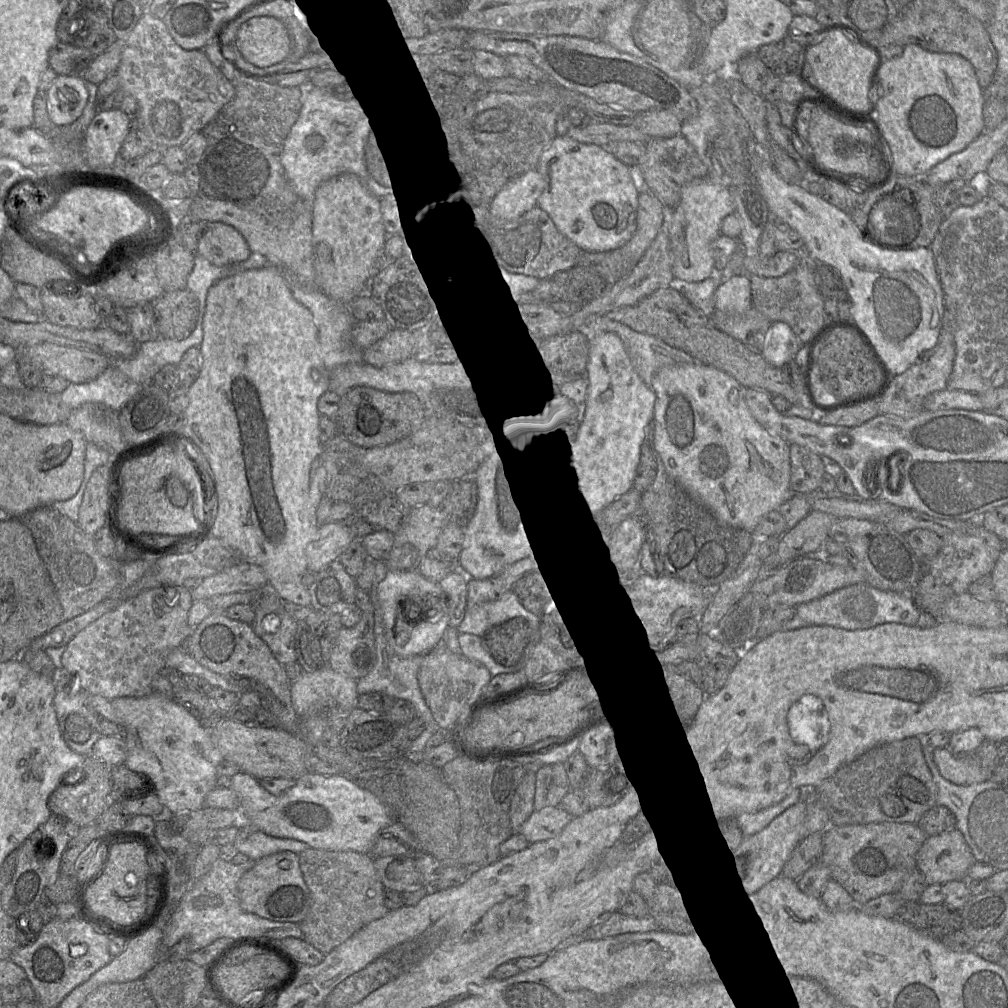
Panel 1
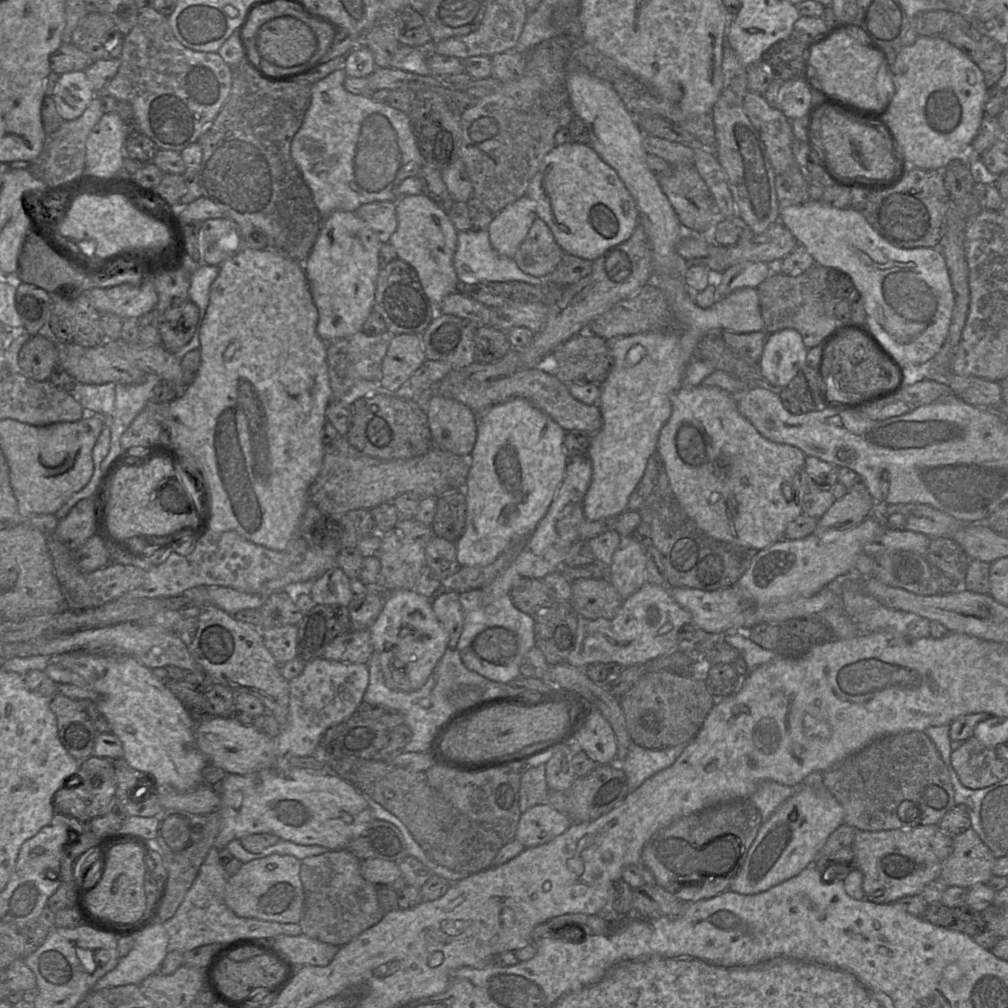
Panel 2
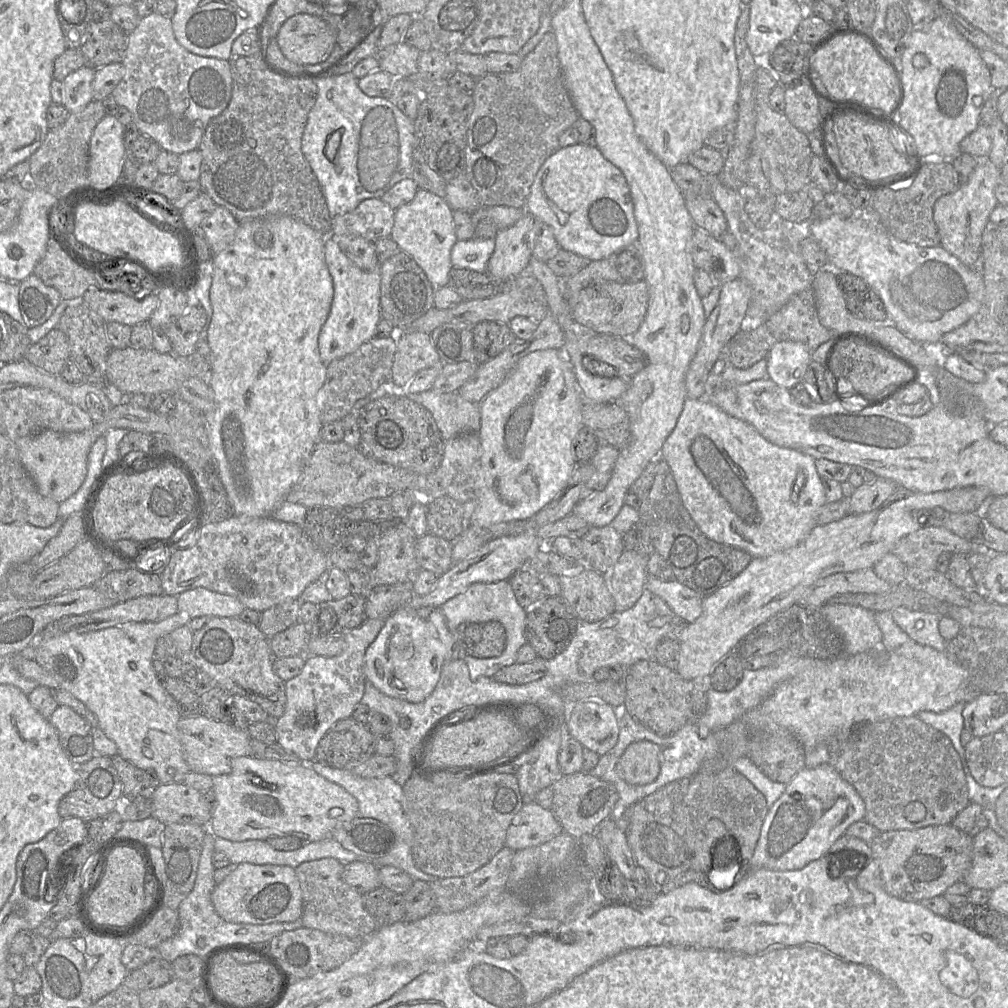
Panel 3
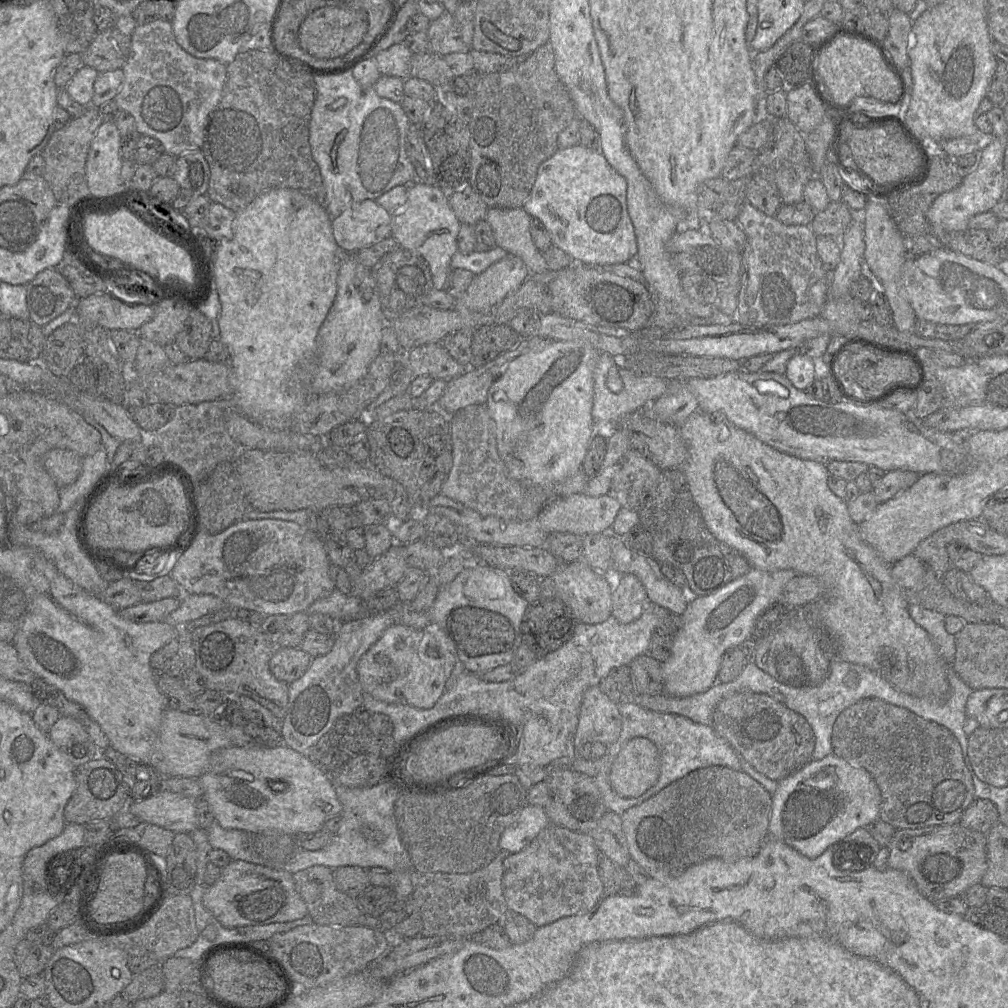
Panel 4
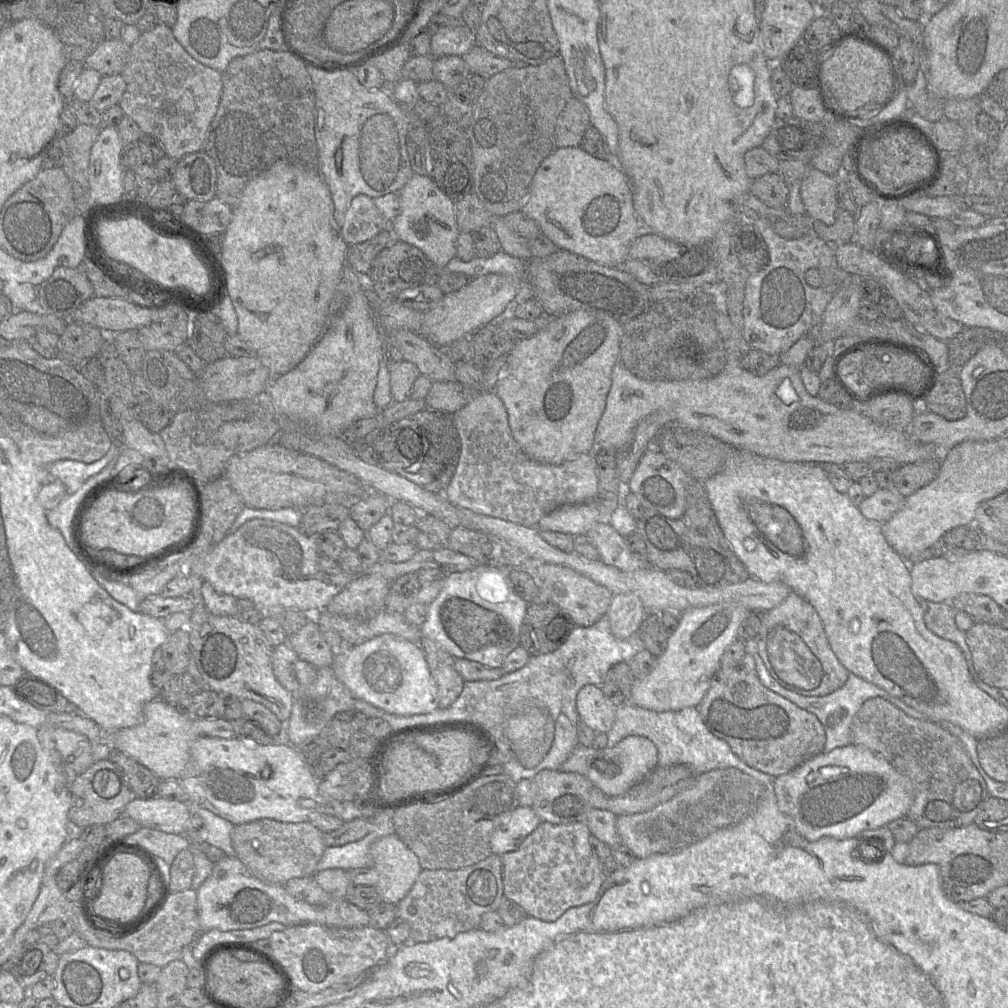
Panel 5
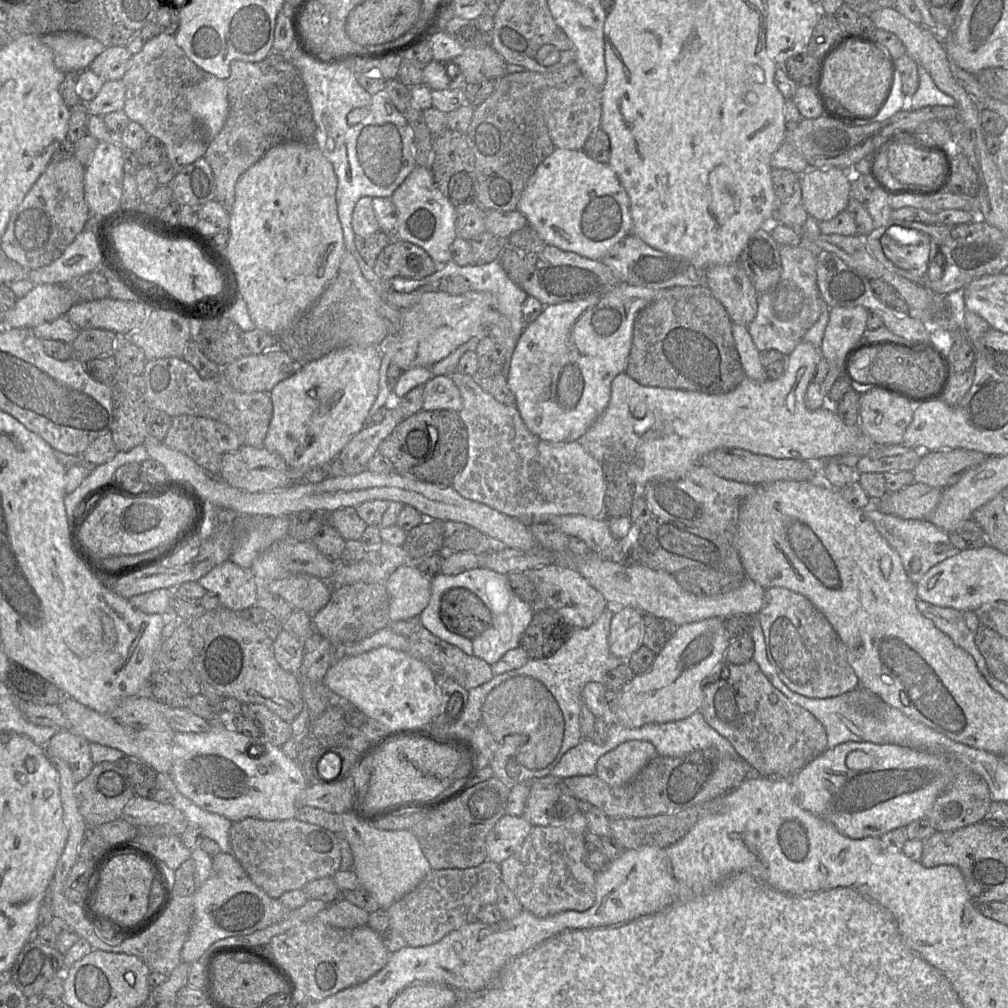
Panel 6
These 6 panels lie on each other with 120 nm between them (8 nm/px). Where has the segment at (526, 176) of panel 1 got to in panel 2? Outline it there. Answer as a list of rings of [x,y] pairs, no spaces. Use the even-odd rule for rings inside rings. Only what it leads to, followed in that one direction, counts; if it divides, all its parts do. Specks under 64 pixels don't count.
[[[527,195],[506,206],[488,226],[492,248],[500,255],[513,258],[537,217],[535,203]]]

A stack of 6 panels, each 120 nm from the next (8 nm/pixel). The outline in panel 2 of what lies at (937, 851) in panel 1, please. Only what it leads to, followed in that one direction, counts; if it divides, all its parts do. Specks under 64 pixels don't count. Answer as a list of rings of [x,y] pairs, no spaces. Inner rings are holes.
[[[971,828],[953,836],[953,851],[942,865],[938,879],[947,887],[968,889],[976,884],[987,884],[993,876],[992,868],[996,858],[991,850],[983,843],[978,834]]]

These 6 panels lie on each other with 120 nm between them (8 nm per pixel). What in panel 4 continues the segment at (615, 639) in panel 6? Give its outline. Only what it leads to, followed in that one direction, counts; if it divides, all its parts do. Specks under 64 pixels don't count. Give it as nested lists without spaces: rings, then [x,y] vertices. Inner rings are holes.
[[[632,574],[610,577],[611,613],[620,623],[637,620],[647,606],[647,594],[641,581]]]

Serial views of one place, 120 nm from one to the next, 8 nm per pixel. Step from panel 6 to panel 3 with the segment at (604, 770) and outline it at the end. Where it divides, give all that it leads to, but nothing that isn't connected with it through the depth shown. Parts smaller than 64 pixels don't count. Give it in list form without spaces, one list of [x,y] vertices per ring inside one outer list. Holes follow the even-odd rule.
[[[647,740],[628,745],[616,766],[617,775],[630,785],[652,783],[659,772],[659,747]]]

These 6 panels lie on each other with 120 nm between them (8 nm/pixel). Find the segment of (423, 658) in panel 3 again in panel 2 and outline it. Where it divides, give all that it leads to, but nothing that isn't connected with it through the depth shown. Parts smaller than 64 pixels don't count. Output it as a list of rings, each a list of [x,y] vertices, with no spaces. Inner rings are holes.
[[[421,594],[401,595],[393,605],[388,606],[387,598],[384,607],[370,628],[373,652],[379,656],[381,669],[386,685],[393,690],[412,692],[420,689],[441,660],[448,648],[448,634],[437,619],[429,598]]]

